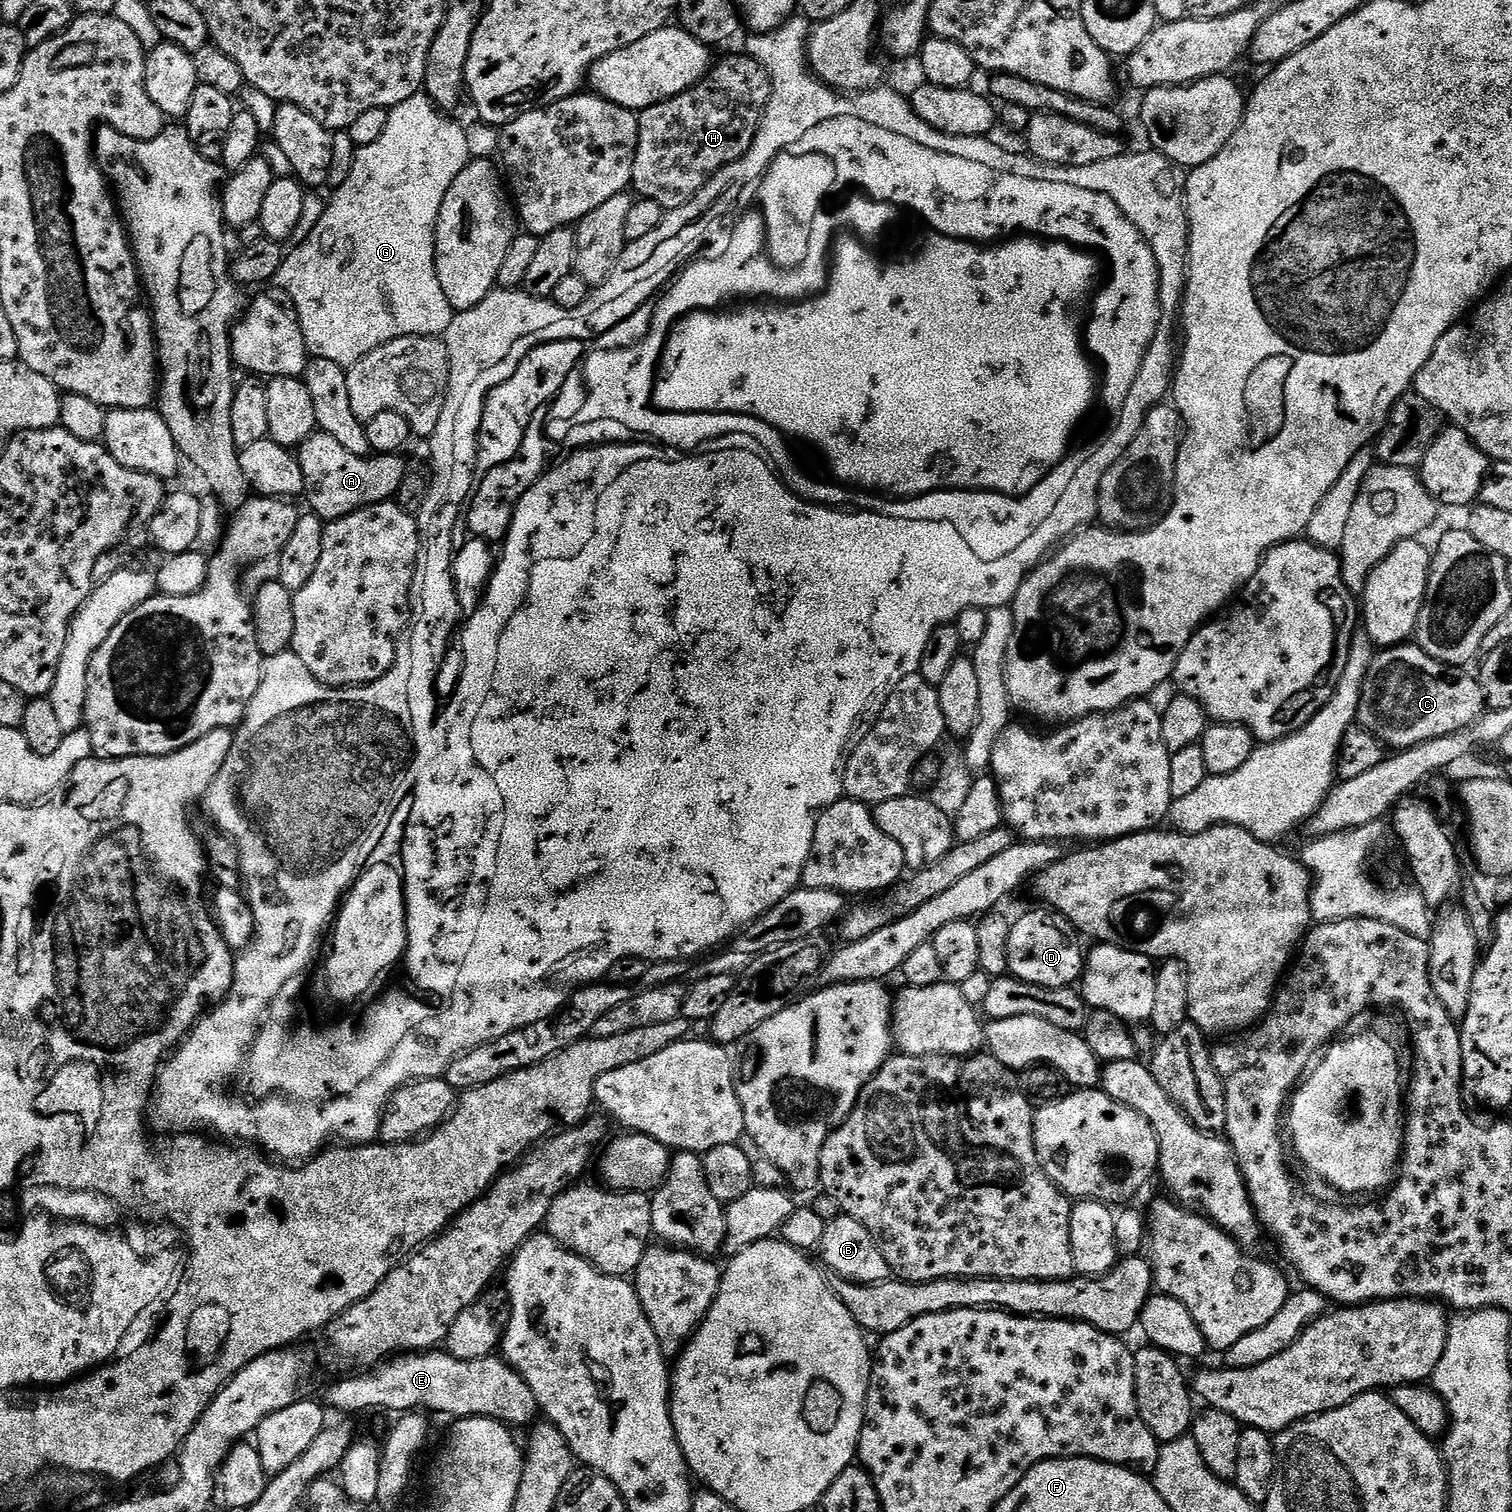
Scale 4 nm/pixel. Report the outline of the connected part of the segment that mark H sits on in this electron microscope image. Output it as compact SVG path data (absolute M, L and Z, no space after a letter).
M739 55L728 56L721 64L719 61L709 68L707 76L701 78L690 90L666 102L658 102L639 113L638 150L634 154L630 185L637 197L658 202L658 206L666 210L686 206L686 202L690 202L690 198L694 198L694 194L698 194L698 190L702 190L702 186L706 186L706 182L710 182L714 174L738 162L748 153L756 131L760 129L764 107L772 96L772 80L768 77L768 69L753 56Z

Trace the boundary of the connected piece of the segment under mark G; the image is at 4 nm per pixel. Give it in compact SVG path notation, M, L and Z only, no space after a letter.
M423 94L414 98L406 98L398 106L390 109L386 118L386 126L382 129L382 135L370 146L362 146L356 149L356 157L352 163L350 174L346 182L342 182L340 188L331 194L332 201L324 208L320 221L308 232L308 237L297 246L293 252L289 251L284 257L282 266L278 270L275 283L292 299L291 307L294 315L300 321L300 329L304 335L304 341L308 344L309 353L326 358L330 362L340 364L346 370L351 368L366 354L386 346L386 342L394 342L403 336L434 336L443 337L452 327L454 315L450 302L446 302L446 294L442 290L442 282L438 282L438 270L436 269L436 223L438 214L442 210L442 202L446 198L446 190L462 174L462 170L473 159L472 144L464 133L460 124L452 121L451 115L445 114L436 107L436 103L429 96Z

